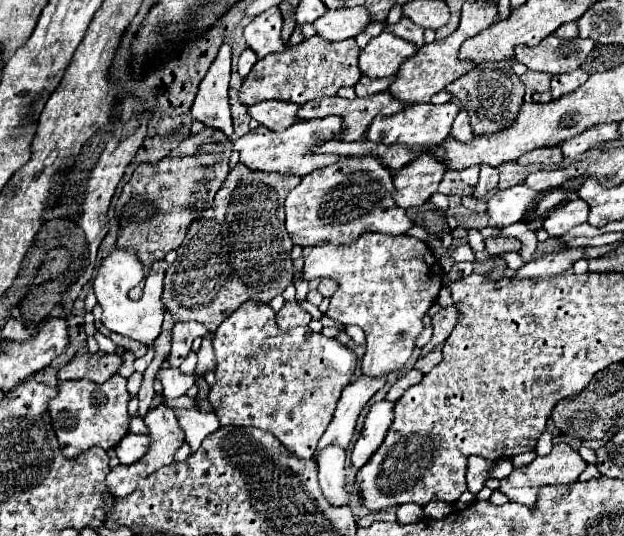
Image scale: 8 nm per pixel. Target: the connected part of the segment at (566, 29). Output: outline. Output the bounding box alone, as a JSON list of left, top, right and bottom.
[555,21,579,39]

